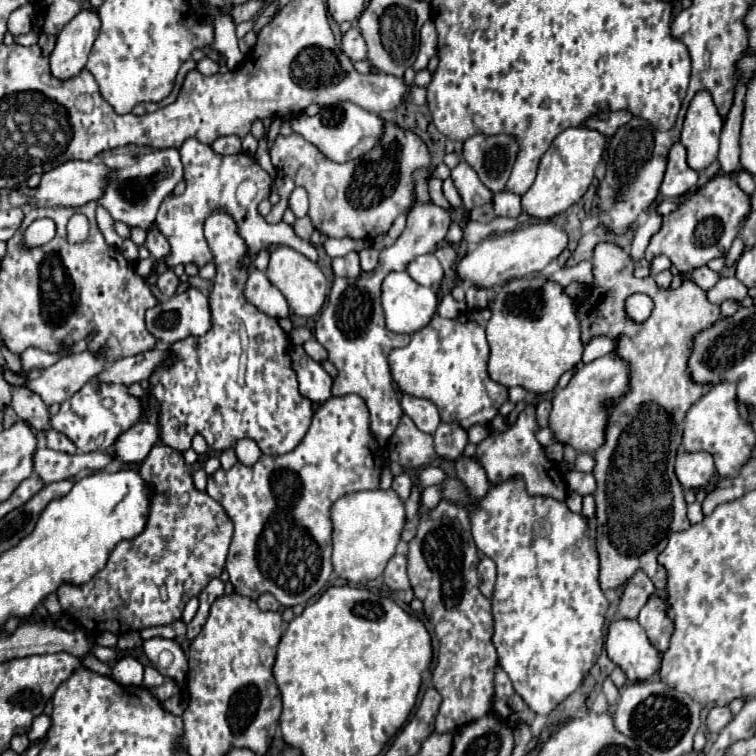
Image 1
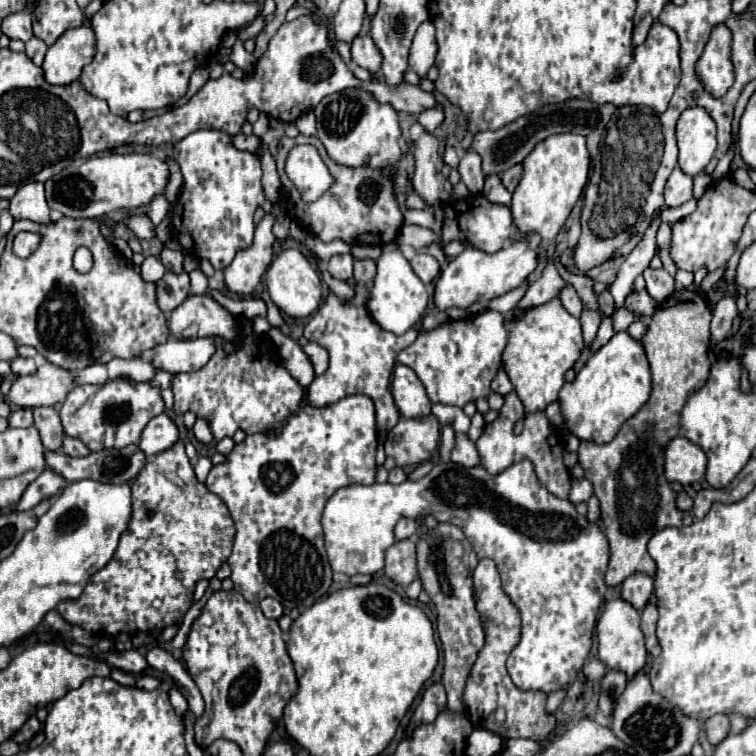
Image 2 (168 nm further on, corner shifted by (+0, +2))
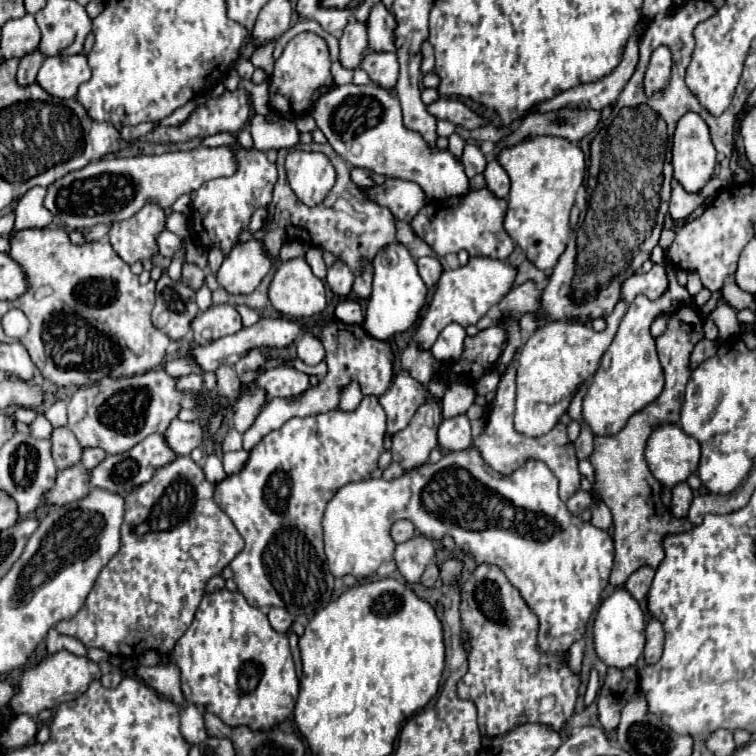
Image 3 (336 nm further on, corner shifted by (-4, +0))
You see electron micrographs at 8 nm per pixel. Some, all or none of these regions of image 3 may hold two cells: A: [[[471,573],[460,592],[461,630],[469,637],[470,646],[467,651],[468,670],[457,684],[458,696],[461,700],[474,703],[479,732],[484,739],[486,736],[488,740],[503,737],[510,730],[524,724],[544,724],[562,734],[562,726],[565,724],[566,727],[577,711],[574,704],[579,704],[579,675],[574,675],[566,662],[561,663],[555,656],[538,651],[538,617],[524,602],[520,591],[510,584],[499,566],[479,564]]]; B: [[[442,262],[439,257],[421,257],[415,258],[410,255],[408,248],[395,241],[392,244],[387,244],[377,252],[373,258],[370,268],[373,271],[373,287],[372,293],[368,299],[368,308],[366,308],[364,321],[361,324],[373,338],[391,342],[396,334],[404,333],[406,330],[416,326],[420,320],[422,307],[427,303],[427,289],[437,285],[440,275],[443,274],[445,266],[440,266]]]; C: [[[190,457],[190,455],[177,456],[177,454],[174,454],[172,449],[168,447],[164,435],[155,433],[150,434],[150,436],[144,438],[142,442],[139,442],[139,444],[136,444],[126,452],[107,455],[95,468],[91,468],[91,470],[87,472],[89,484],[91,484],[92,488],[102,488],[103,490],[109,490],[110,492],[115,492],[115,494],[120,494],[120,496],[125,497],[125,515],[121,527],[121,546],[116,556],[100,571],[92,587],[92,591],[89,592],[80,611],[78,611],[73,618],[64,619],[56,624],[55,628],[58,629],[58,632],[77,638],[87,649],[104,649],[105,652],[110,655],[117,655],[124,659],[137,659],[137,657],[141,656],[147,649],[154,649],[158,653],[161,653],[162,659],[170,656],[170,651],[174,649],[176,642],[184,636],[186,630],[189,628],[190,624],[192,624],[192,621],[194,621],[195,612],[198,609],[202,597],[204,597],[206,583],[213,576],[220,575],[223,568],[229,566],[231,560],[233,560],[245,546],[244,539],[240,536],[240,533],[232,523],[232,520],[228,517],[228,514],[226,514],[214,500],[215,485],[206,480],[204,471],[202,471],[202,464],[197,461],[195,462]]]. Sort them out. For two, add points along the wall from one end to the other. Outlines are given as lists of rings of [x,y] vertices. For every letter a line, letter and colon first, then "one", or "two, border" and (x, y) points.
A: one
B: two, border (416, 260), (419, 276), (427, 288)
C: two, border (177, 457), (158, 467), (148, 481), (137, 485), (124, 496)

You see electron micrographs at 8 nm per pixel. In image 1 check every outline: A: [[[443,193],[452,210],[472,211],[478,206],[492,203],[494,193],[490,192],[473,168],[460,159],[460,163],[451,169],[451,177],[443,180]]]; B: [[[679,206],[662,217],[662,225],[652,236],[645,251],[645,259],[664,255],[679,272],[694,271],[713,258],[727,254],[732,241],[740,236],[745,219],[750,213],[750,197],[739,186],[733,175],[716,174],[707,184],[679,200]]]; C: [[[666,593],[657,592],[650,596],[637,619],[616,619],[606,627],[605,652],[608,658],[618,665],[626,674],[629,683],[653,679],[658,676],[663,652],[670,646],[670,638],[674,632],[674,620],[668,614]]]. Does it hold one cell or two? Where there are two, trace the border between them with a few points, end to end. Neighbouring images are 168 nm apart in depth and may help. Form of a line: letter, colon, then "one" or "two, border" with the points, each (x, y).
A: two, border (451, 177), (450, 179), (461, 197), (462, 207)
B: one
C: two, border (637, 619), (649, 641), (661, 654)

